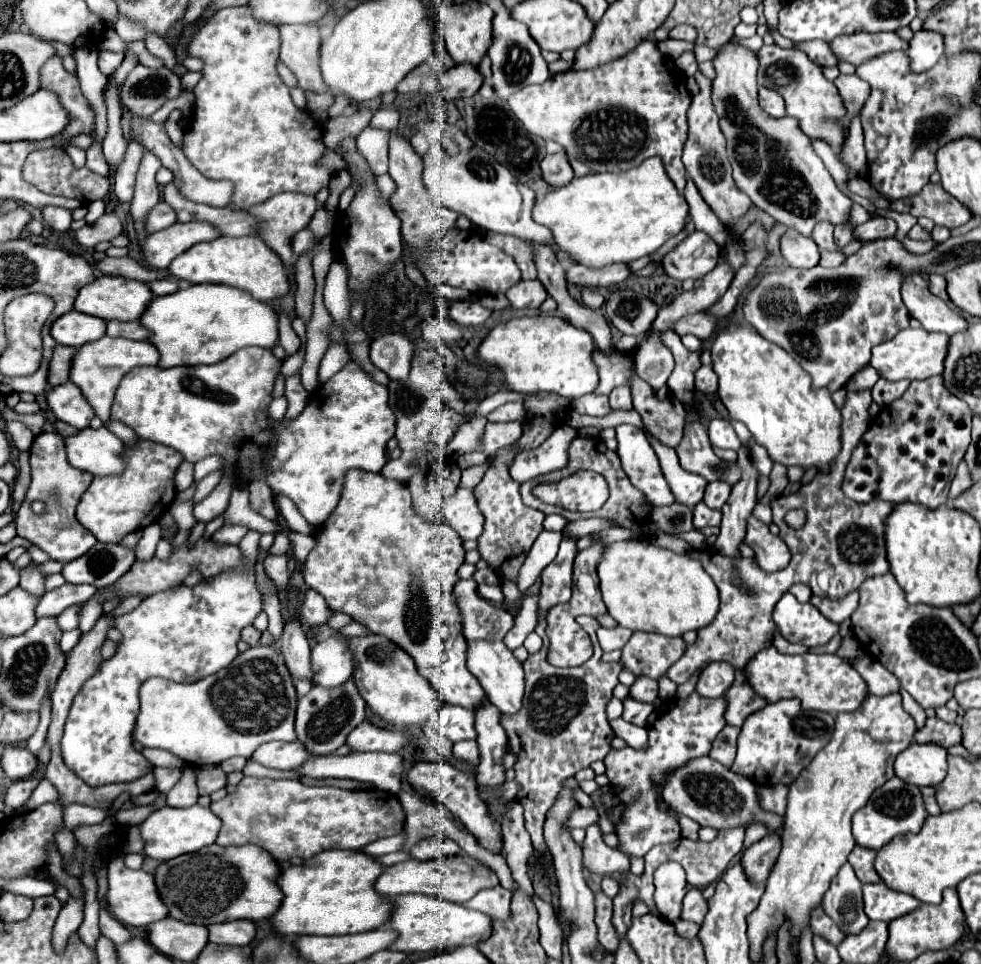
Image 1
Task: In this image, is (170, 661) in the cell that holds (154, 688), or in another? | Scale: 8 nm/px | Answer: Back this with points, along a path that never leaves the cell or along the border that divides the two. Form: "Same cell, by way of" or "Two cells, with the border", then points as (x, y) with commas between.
Two cells, with the border (136, 723), (140, 712), (139, 692), (144, 681), (159, 677), (175, 681), (176, 683), (190, 684), (207, 677)

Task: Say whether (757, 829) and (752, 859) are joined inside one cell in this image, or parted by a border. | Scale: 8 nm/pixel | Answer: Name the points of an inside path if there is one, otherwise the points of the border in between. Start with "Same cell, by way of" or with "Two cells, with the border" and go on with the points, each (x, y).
Two cells, with the border (744, 849), (748, 849), (754, 843), (758, 843), (760, 839), (766, 837), (770, 832)

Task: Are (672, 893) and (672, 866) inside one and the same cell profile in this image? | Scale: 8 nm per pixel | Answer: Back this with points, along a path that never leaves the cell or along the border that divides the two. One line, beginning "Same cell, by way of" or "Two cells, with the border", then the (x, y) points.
Same cell, by way of (673, 880)

